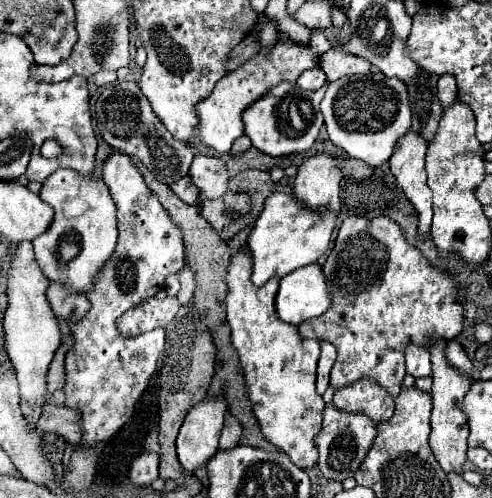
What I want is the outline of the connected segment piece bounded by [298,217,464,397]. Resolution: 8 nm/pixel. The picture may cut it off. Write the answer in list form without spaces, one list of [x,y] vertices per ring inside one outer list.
[[[346,217],[338,237],[334,241],[334,249],[330,251],[324,267],[322,267],[328,287],[334,297],[334,305],[316,319],[304,321],[298,331],[302,337],[314,337],[320,341],[330,341],[336,351],[336,363],[330,373],[330,385],[336,389],[352,385],[362,377],[376,379],[392,397],[400,393],[402,379],[406,375],[404,369],[404,349],[408,343],[430,347],[438,339],[454,339],[464,325],[462,303],[458,297],[458,281],[454,275],[434,267],[414,245],[404,239],[400,225],[396,225],[388,217]]]

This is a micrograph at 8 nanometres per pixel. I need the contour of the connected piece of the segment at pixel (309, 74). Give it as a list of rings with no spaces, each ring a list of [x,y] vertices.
[[[312,69],[312,71],[304,71],[304,75],[300,75],[300,79],[296,81],[296,85],[304,91],[318,91],[326,85],[326,75],[322,69]]]

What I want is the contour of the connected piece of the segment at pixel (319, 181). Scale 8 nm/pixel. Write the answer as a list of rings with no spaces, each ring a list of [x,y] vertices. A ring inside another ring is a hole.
[[[316,153],[298,167],[294,195],[308,207],[338,209],[342,171],[336,157]]]

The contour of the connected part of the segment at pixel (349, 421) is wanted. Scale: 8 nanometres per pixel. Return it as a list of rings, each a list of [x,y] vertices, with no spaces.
[[[328,403],[324,407],[322,415],[324,415],[324,423],[322,423],[322,431],[316,439],[318,451],[320,451],[318,469],[322,471],[322,475],[326,479],[332,479],[332,481],[344,481],[348,477],[354,477],[356,469],[364,461],[364,457],[376,437],[376,423],[362,413],[344,413],[334,403]]]

